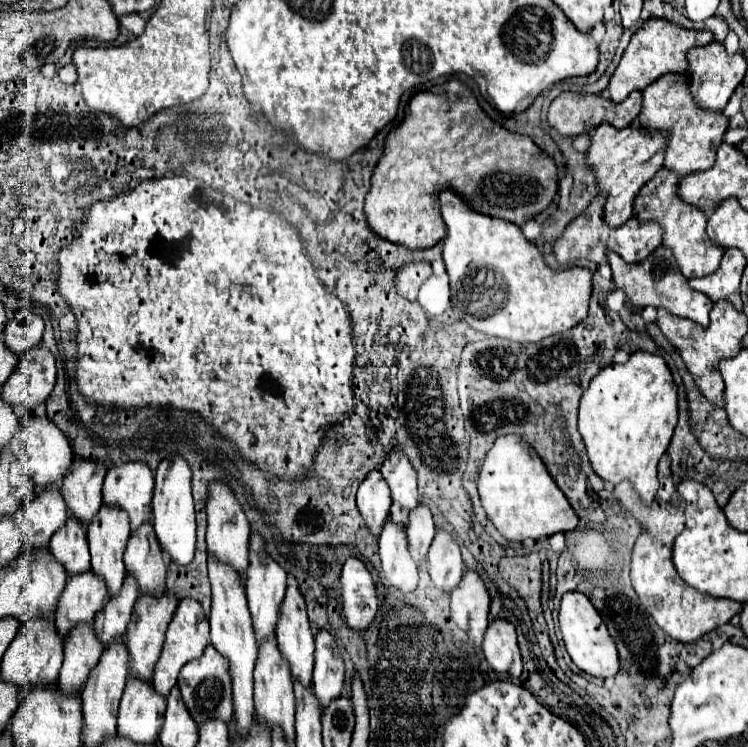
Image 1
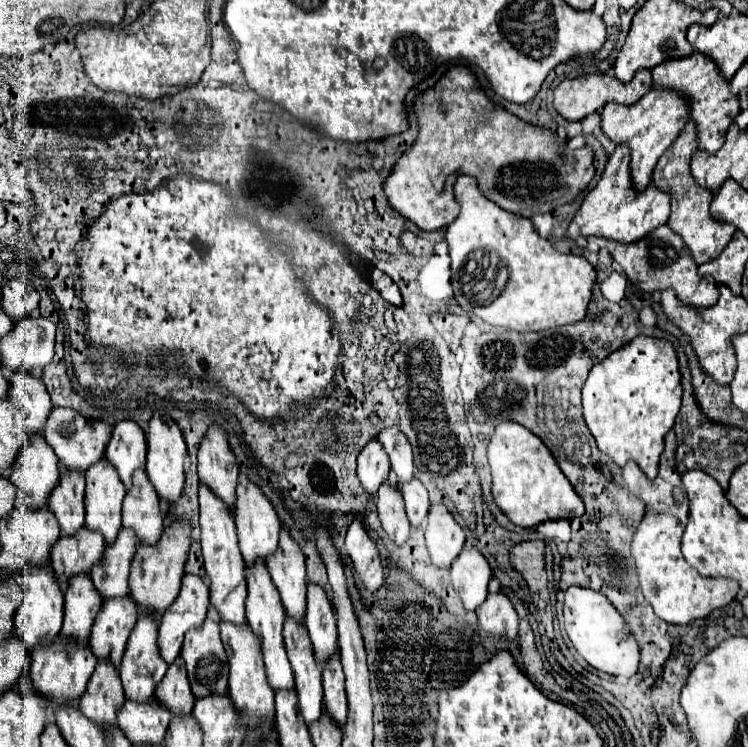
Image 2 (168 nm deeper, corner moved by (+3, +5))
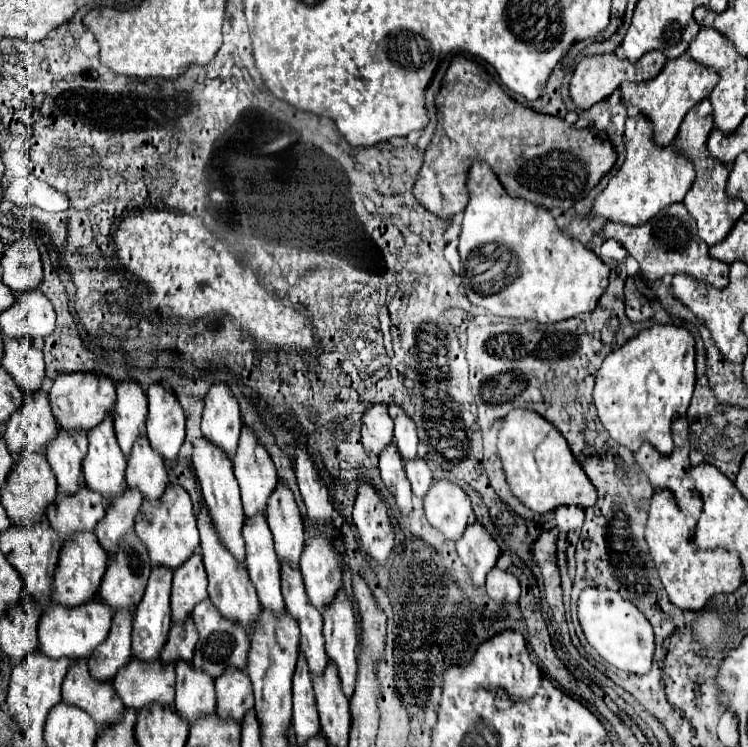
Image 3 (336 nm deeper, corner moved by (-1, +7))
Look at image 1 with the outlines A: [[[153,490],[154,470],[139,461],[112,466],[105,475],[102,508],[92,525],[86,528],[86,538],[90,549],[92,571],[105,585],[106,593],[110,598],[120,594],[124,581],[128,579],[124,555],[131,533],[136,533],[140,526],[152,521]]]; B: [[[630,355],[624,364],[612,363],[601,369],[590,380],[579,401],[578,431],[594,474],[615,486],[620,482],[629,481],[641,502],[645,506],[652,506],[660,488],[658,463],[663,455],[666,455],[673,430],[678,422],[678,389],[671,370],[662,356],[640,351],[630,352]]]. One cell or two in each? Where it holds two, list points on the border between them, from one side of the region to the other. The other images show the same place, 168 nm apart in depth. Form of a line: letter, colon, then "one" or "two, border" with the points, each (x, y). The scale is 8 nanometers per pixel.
A: two, border (102, 505), (119, 508), (128, 518), (129, 528), (132, 532)
B: one

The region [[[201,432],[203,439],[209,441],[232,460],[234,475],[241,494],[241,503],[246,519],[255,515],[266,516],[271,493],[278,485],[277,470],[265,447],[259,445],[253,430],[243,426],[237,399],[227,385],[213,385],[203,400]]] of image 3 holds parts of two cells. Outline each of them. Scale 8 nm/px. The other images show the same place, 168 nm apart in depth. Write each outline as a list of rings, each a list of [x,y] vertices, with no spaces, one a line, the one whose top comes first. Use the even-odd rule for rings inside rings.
[[[213,385],[203,400],[201,432],[203,439],[234,459],[243,422],[237,399],[227,385]]]
[[[242,427],[238,450],[232,460],[232,464],[241,494],[245,518],[249,519],[259,514],[266,516],[270,495],[278,485],[279,477],[277,477],[277,470],[267,449],[259,445],[253,430],[248,427]]]

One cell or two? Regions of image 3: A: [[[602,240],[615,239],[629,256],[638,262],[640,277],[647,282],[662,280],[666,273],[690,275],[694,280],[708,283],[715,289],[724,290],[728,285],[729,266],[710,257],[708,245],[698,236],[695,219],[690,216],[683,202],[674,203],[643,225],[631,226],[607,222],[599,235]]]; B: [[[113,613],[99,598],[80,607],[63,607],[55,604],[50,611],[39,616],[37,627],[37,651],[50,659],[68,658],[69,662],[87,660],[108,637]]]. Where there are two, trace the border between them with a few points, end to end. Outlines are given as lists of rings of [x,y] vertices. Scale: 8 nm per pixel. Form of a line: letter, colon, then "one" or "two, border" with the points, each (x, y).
A: one
B: one

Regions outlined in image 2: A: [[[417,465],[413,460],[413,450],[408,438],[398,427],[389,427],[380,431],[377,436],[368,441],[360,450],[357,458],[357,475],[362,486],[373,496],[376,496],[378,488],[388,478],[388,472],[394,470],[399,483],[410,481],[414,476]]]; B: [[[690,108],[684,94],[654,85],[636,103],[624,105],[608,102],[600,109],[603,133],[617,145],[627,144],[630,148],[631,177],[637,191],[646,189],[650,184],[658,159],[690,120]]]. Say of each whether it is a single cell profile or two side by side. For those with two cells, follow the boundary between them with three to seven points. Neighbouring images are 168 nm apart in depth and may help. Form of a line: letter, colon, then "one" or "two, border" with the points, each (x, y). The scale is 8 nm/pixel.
A: two, border (377, 436), (387, 454), (391, 469)
B: one

